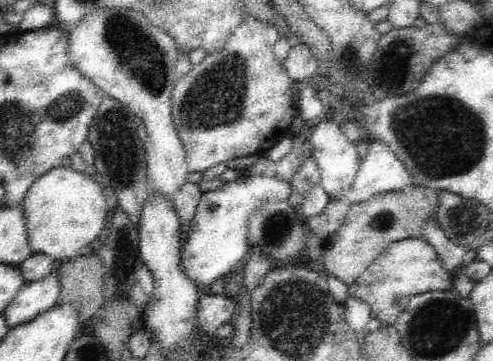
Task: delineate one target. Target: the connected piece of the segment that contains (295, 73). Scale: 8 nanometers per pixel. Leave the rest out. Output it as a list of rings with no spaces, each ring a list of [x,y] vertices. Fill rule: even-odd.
[[[302,42],[291,46],[283,65],[289,77],[300,83],[308,83],[310,79],[316,79],[315,73],[319,67],[317,58],[312,54],[310,47]]]

